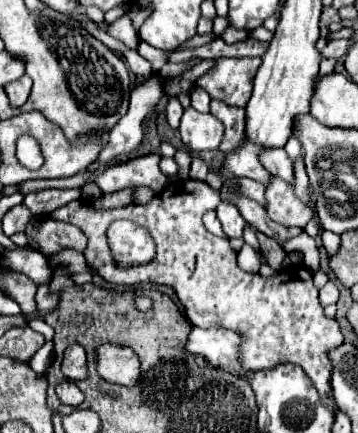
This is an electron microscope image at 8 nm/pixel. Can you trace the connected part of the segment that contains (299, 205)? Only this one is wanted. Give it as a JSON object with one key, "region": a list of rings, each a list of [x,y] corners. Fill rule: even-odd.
{"region":[[[272,176],[270,186],[266,188],[268,198],[268,216],[284,226],[306,226],[316,212],[316,198],[308,204],[294,194],[294,184],[278,176]]]}

